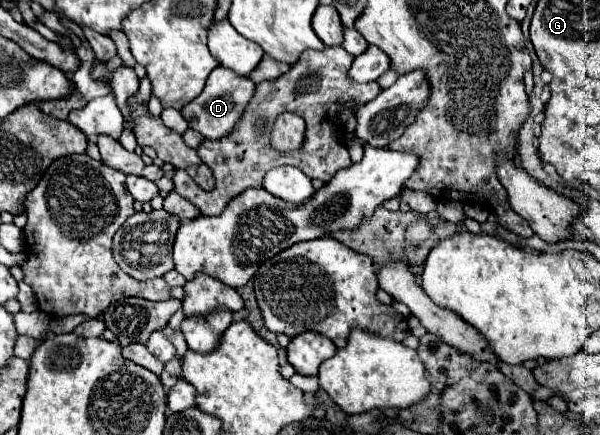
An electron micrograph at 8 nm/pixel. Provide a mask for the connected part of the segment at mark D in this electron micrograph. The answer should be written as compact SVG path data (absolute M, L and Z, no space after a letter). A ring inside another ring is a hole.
M218 66L208 76L202 94L196 96L192 102L188 102L180 110L180 114L184 116L188 126L198 130L204 138L218 140L218 138L226 136L234 128L234 124L240 120L246 104L250 102L250 98L254 94L254 88L256 88L256 84L250 78L240 76L240 74L236 74L236 72L232 72L232 70L224 68L224 66Z

